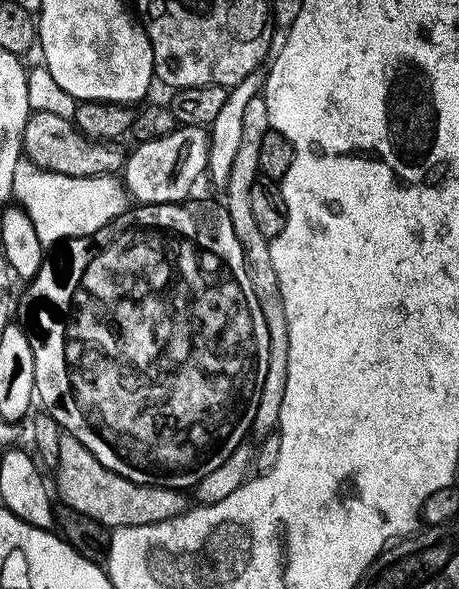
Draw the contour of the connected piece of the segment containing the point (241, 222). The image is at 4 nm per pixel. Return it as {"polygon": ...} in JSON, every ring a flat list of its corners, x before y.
{"polygon":[[262,95,254,98,245,111,244,138,241,150,234,159,233,170,225,189,227,201,225,207,233,222,233,234,237,234,237,242,241,242,241,250,245,254,245,270,249,274,249,283,253,286,253,295,261,306,261,314,265,318,265,326,269,326,269,374,265,374,263,389,259,392,259,405,255,415,254,435,267,436,274,433,279,426,281,406,285,400,285,386,289,374,289,318,285,318,285,298,281,298,281,282,277,282,277,270,273,270,273,254,271,241,261,234,253,215,253,186,260,183,261,173,261,142,265,142,268,132,272,131,269,122,269,106]]}

